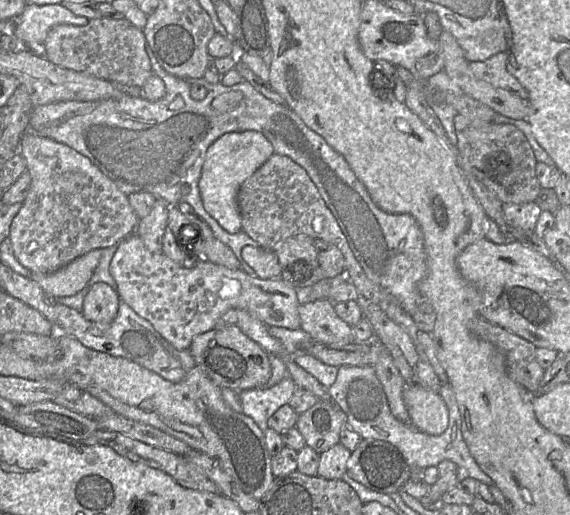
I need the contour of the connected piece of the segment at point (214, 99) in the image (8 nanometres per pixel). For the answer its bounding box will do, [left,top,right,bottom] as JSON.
[28,44,427,314]

